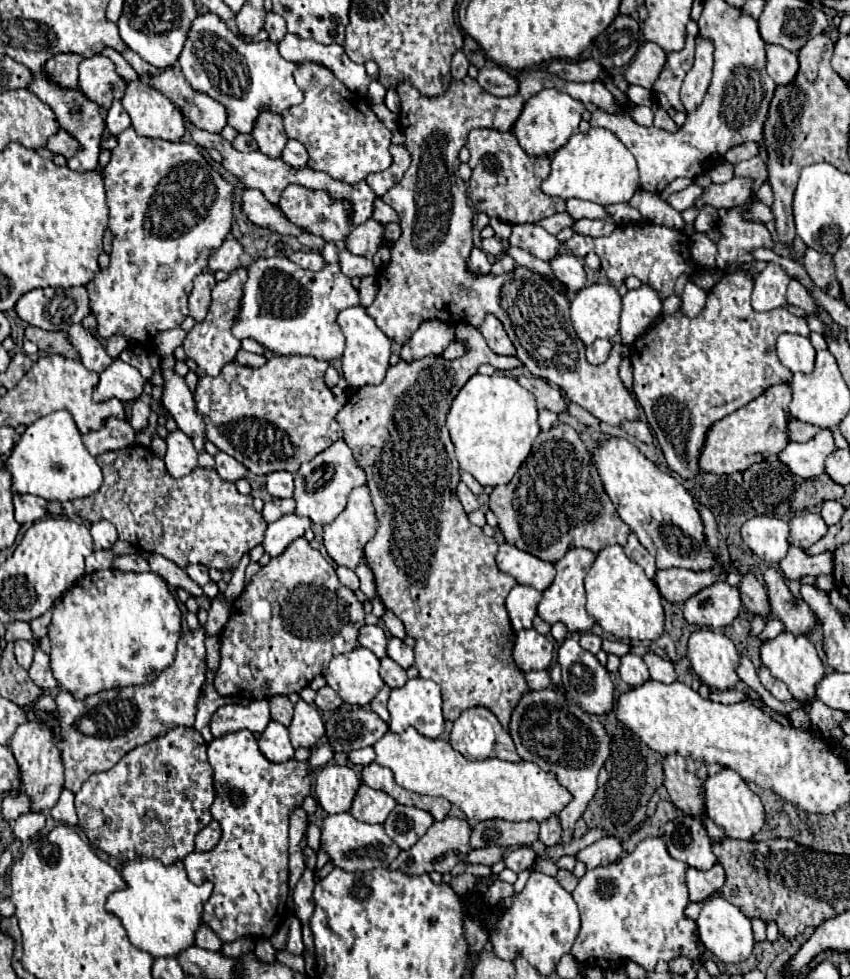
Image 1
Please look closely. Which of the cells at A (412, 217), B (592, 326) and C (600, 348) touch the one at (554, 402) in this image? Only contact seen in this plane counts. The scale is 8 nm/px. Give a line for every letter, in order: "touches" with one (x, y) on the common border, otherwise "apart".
A: touches (548, 383)
B: apart
C: apart

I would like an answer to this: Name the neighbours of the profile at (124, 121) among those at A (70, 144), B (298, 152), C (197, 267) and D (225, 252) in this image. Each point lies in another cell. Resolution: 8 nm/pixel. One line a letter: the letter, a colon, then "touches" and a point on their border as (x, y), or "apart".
A: apart
B: apart
C: touches (123, 131)
D: apart

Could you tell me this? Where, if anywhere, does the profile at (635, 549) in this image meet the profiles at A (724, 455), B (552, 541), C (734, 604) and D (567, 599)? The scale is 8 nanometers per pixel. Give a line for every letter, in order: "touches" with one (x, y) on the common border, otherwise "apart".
A: apart
B: touches (626, 538)
C: apart
D: apart

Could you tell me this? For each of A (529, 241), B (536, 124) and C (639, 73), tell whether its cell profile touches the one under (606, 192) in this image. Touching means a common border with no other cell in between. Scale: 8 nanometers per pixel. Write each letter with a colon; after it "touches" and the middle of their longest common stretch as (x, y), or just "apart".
A: apart
B: touches (563, 145)
C: apart

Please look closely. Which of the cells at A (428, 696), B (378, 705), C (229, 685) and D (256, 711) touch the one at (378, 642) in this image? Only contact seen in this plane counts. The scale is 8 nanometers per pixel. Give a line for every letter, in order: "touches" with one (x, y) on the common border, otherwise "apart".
A: apart
B: apart
C: touches (357, 634)
D: apart

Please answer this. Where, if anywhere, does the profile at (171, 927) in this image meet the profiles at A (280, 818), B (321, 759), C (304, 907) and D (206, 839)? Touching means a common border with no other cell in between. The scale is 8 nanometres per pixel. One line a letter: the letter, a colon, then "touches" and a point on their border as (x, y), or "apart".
A: touches (199, 884)
B: apart
C: apart
D: apart

